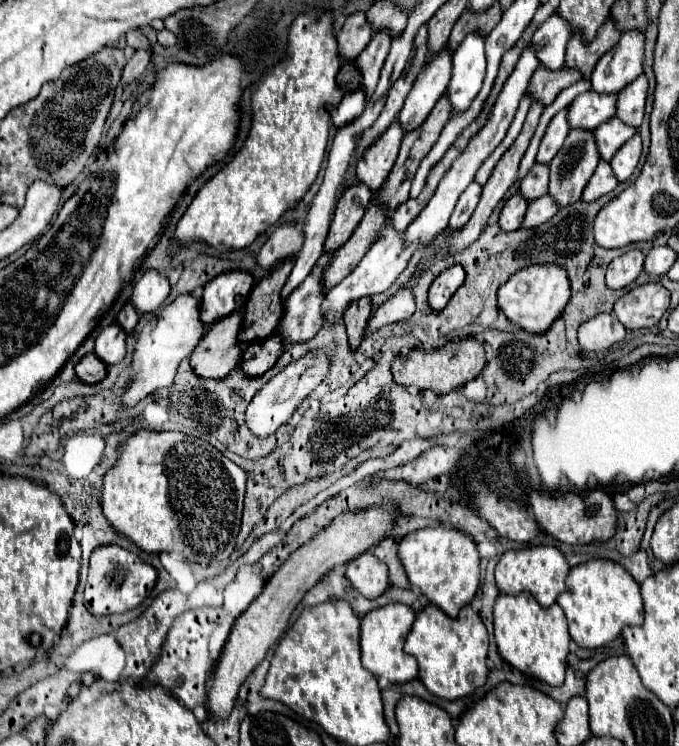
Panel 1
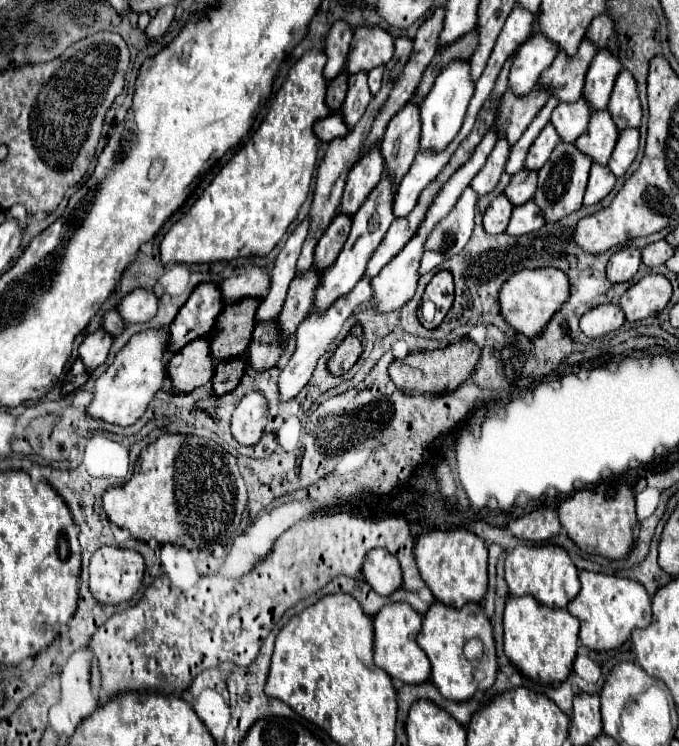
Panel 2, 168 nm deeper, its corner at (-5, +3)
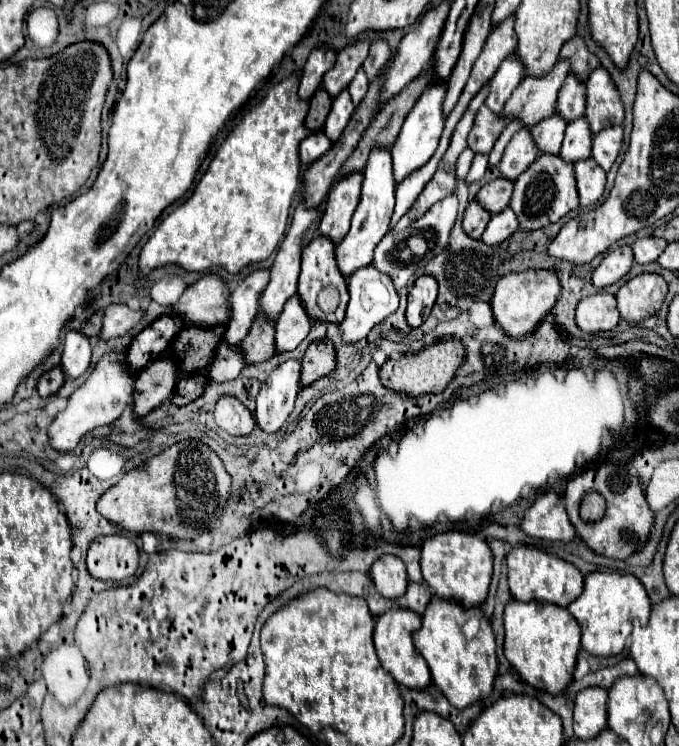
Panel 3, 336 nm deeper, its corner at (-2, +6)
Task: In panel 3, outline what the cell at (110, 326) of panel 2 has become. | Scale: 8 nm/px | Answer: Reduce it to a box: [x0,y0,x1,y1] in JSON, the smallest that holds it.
[83,314,103,336]

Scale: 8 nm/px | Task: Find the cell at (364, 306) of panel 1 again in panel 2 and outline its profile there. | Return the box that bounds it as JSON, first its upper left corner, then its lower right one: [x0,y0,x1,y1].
[326,325,362,375]

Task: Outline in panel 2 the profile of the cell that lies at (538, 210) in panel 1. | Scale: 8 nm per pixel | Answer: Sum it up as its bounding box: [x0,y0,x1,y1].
[506,201,544,235]

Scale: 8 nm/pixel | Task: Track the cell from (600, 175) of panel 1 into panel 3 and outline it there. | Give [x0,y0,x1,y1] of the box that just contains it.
[575,158,607,206]

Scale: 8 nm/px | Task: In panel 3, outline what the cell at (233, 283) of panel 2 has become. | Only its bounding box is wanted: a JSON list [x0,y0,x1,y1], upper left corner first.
[171,274,231,326]

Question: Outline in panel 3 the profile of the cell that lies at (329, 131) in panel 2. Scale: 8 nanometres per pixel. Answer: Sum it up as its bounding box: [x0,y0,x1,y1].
[299,130,333,164]

